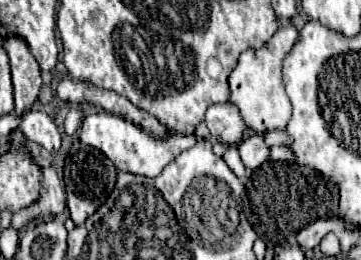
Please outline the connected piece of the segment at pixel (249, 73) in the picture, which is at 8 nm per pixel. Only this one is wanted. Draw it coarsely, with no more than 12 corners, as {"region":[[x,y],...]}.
{"region":[[283,24],[245,50],[229,76],[231,102],[263,134],[285,130],[291,102],[283,60],[299,30]]}

